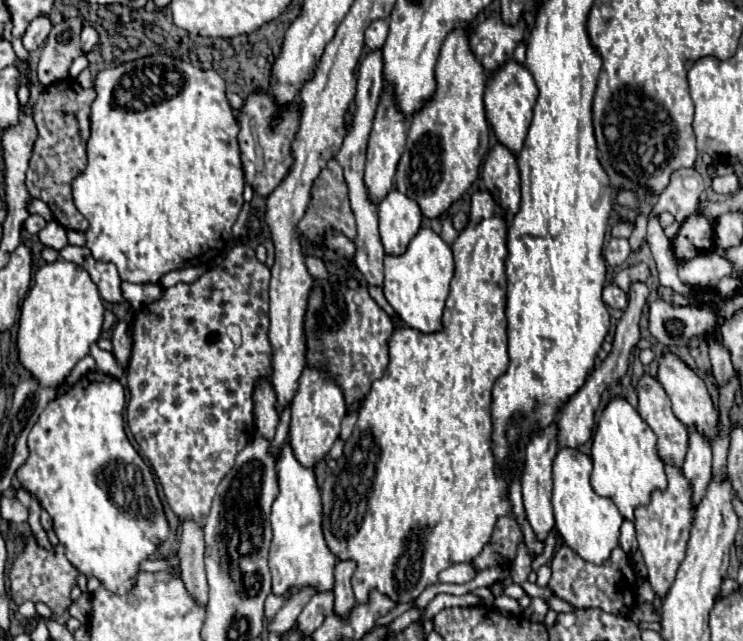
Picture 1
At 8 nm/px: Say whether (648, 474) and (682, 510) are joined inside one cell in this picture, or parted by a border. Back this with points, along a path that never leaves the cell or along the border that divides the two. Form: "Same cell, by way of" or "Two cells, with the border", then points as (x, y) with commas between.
Two cells, with the border (633, 521), (633, 513), (636, 506), (648, 504), (653, 489), (664, 489), (665, 485), (667, 485), (667, 476), (664, 470), (666, 462)

